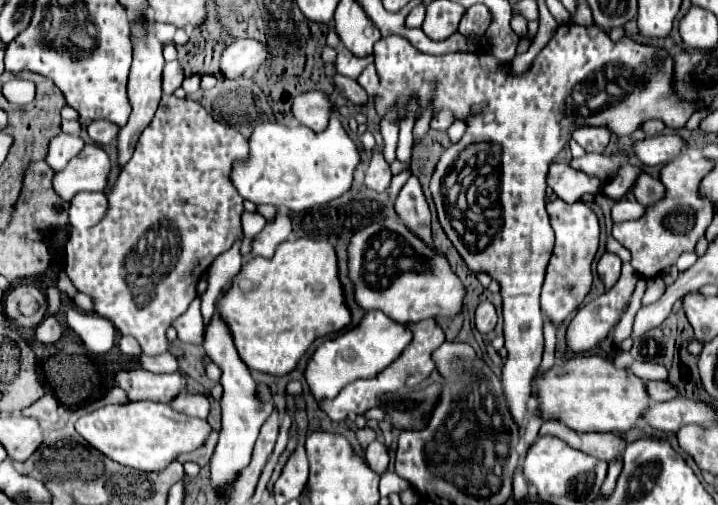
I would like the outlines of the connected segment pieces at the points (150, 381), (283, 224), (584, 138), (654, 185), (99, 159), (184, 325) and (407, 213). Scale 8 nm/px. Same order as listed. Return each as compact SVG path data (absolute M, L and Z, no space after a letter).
M134 368L118 372L116 384L126 390L130 400L154 400L168 404L188 386L188 378L182 372L154 374L144 368Z
M276 212L274 220L268 222L264 226L264 230L252 238L252 252L250 254L262 256L262 258L272 258L272 254L276 252L276 246L286 242L290 232L292 232L292 224L290 224L288 214Z
M584 126L578 128L572 138L586 150L586 152L596 152L602 154L608 140L610 140L610 130L604 126Z
M642 174L636 182L634 196L644 206L656 204L660 202L660 198L664 198L664 184L658 178L652 178L650 174Z
M86 144L84 150L74 156L64 170L54 176L54 190L70 200L78 192L102 192L106 190L110 174L110 158L98 144Z
M200 296L188 306L188 310L174 322L178 330L178 340L188 344L202 344L204 340L204 318L200 312Z
M412 175L405 183L396 200L396 212L400 220L424 242L432 244L430 236L430 208L421 188L419 178Z

